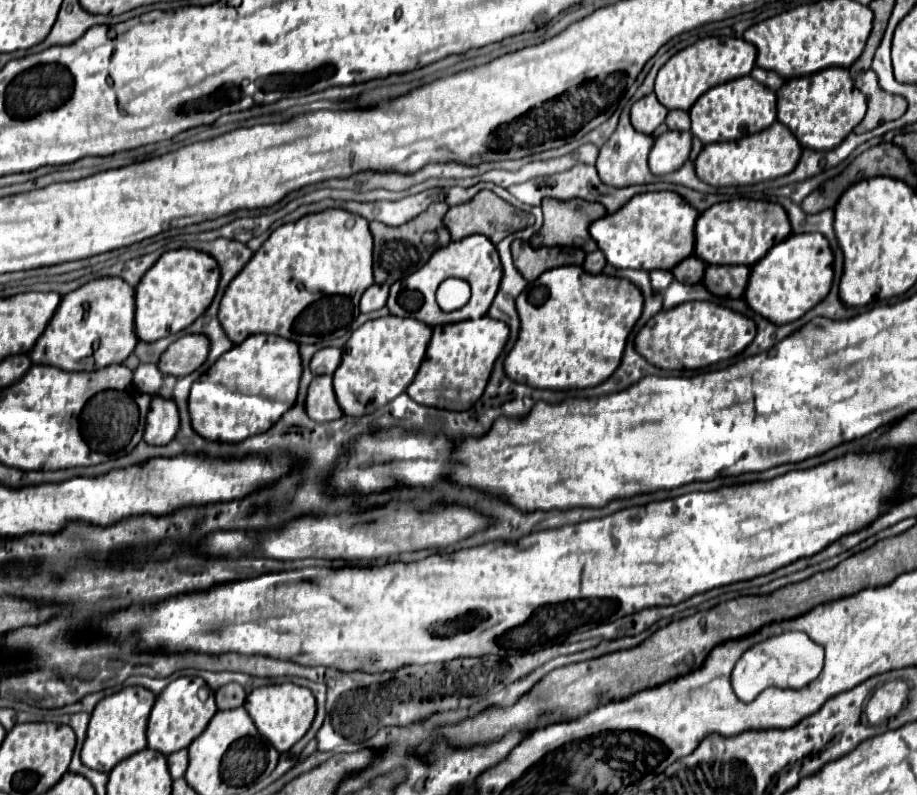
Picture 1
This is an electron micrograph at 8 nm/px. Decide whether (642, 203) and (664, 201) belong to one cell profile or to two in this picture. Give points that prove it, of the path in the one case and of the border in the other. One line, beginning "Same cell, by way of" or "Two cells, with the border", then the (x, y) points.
Same cell, by way of (658, 208)

